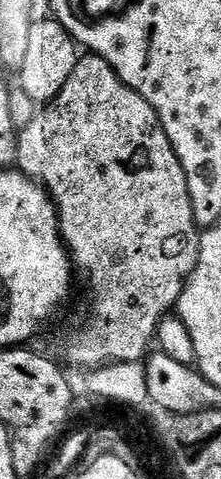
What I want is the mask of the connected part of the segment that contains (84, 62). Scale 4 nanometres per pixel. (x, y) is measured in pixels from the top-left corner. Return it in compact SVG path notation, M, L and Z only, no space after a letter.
M90 53L84 54L80 58L79 64L69 73L69 81L65 81L65 89L55 100L46 104L35 116L29 125L25 125L18 132L19 144L17 145L17 167L24 175L31 176L32 179L43 184L47 188L48 195L55 203L55 210L59 212L59 232L63 235L63 241L67 245L68 252L73 256L73 267L81 278L87 282L87 316L83 319L83 324L72 333L67 339L67 344L63 347L63 355L67 358L66 366L83 367L82 369L94 369L97 367L107 367L111 363L137 363L140 362L152 350L159 334L159 322L168 318L167 311L178 304L181 293L185 289L188 279L190 279L195 266L199 260L199 241L201 229L195 224L193 217L193 201L189 197L189 185L187 184L187 174L177 157L173 153L173 145L161 125L159 115L129 85L117 77L117 73L99 55Z

